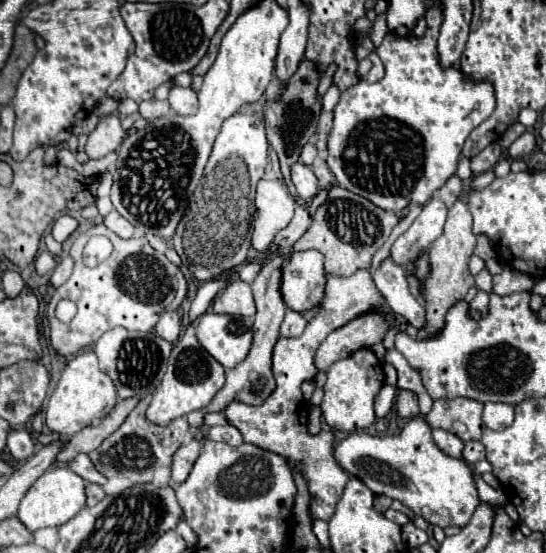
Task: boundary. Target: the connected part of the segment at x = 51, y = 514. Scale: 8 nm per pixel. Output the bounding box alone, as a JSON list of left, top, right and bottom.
[18,466,86,530]

